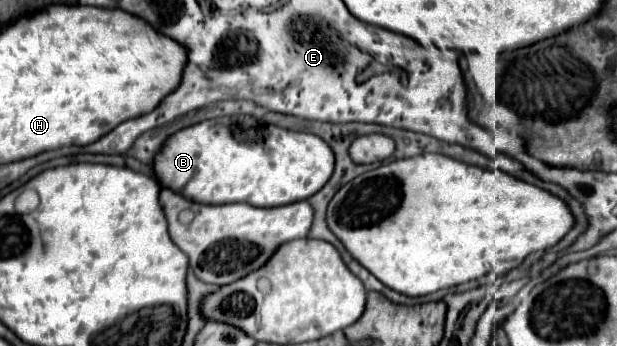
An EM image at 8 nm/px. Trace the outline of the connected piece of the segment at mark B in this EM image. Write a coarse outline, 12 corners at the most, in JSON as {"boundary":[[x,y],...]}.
{"boundary":[[219,117],[171,135],[163,187],[199,203],[315,195],[335,155],[305,131]]}

